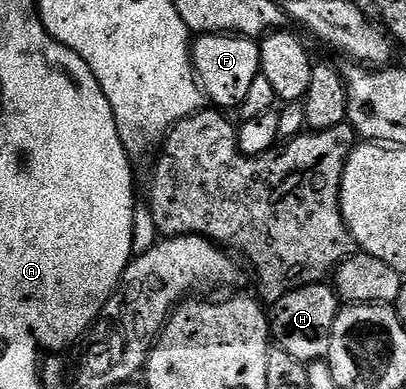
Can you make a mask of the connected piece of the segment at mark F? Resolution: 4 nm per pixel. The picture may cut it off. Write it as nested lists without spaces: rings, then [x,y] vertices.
[[[200,35],[193,40],[192,58],[194,60],[194,73],[202,85],[205,98],[210,99],[215,108],[237,109],[248,97],[248,88],[252,81],[260,74],[260,49],[258,43],[246,39],[242,35]]]

